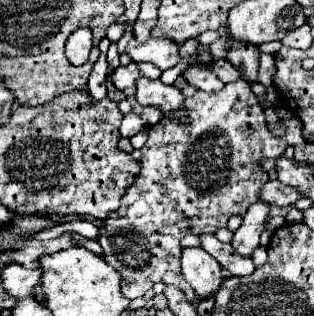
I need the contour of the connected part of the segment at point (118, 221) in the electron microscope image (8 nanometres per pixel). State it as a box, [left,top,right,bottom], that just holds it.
[98,79,288,299]

